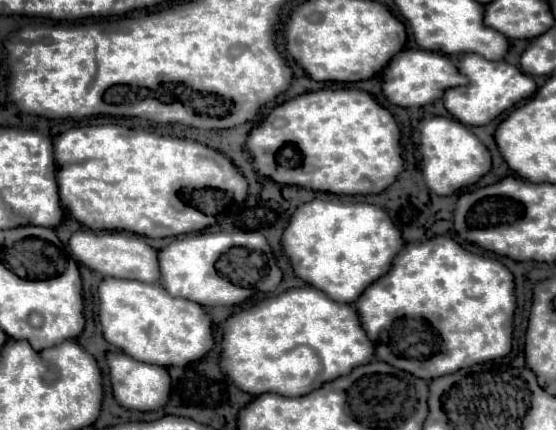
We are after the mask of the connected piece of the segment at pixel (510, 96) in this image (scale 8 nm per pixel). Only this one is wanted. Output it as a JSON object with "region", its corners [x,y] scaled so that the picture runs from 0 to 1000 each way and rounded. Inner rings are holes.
{"region":[[[833,126],[822,149],[829,172],[844,181],[844,195],[804,209],[797,223],[797,237],[800,237],[800,251],[815,265],[815,274],[822,274],[840,293],[872,293],[887,284],[905,260],[919,256],[923,247],[930,247],[937,233],[951,228],[966,209],[966,195],[955,177],[941,172],[930,153],[908,140],[887,144],[862,126]]]}

